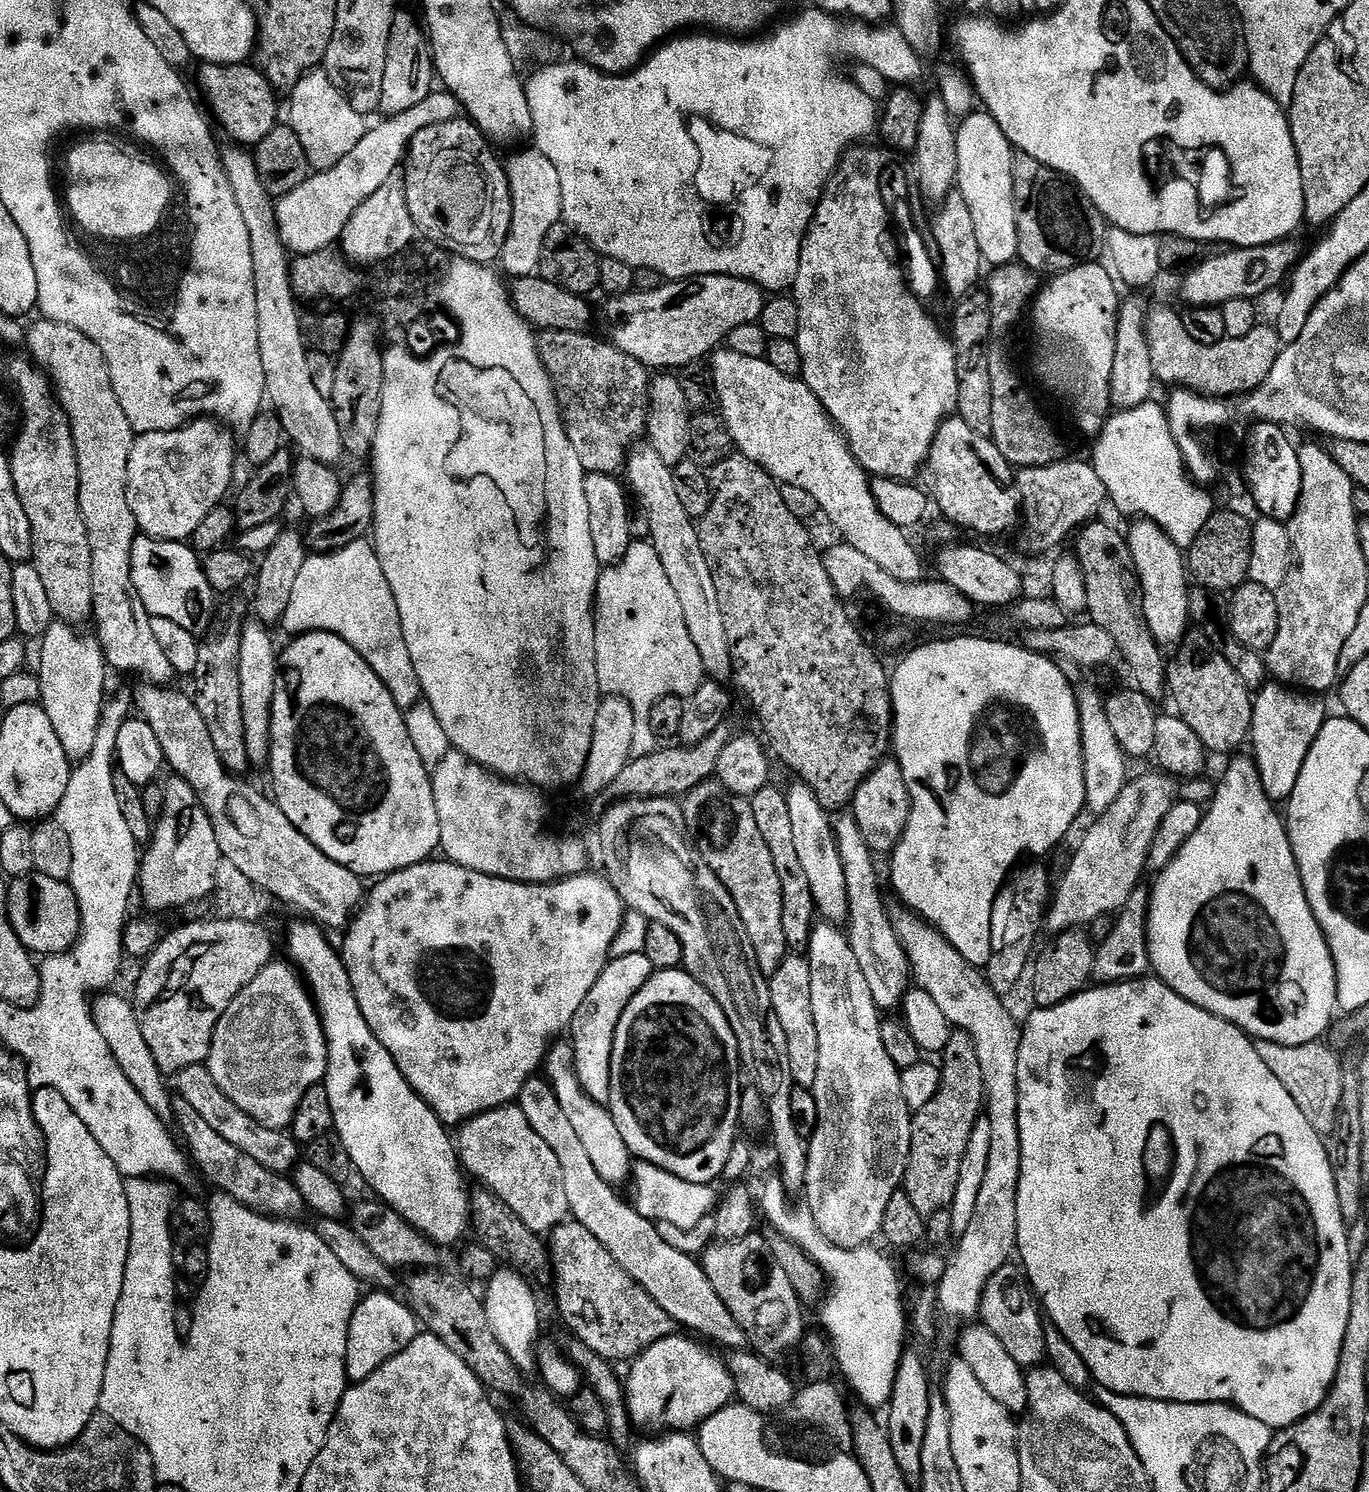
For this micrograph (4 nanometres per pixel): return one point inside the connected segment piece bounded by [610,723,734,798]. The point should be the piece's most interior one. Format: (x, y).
(670, 772)

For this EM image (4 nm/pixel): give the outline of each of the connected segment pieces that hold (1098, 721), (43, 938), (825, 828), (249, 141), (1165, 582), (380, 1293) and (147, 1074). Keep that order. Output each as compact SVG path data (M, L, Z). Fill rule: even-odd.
M1080 688L1076 693L1076 709L1080 715L1080 753L1082 754L1082 766L1084 767L1084 802L1085 807L1093 815L1104 813L1122 794L1125 784L1130 779L1128 773L1129 761L1119 740L1114 736L1113 727L1107 721L1105 697L1099 696L1092 688Z
M39 874L15 877L8 888L8 921L22 946L40 958L69 952L80 936L80 907L67 880Z
M793 782L789 788L786 788L786 795L790 827L793 829L791 844L806 875L813 907L819 915L820 913L823 915L821 917L825 921L835 924L845 923L848 918L845 871L842 870L841 856L837 850L831 817L821 801L810 790L810 786Z
M201 63L200 88L212 107L218 123L224 127L229 141L240 146L255 146L270 134L270 130L278 127L276 120L277 89L261 74L259 67L251 63L242 64L206 64Z
M1139 519L1132 528L1132 536L1127 537L1128 549L1134 558L1134 566L1140 570L1143 569L1140 576L1140 586L1144 594L1144 617L1148 623L1149 634L1156 640L1160 646L1172 644L1179 645L1184 639L1190 628L1190 617L1188 615L1189 593L1184 593L1183 580L1186 580L1185 573L1181 571L1182 560L1176 556L1167 556L1160 548L1165 548L1168 552L1177 551L1176 544L1169 539L1166 532L1152 521ZM1145 568L1145 572L1144 572ZM1155 568L1165 568L1172 572L1169 576L1156 576ZM1180 568L1180 572L1178 571Z
M372 1290L357 1304L346 1346L346 1374L349 1381L359 1382L370 1378L378 1366L390 1362L394 1354L402 1354L418 1334L418 1321L403 1299L395 1300L388 1290Z
M100 994L91 1001L92 1017L98 1026L98 1034L106 1038L106 1046L110 1046L110 1054L118 1062L122 1074L142 1094L142 1102L154 1110L154 1114L161 1118L168 1118L173 1115L174 1104L168 1101L168 1088L164 1085L165 1073L160 1071L160 1067L154 1062L154 1054L150 1054L150 1046L146 1046L146 1038L142 1038L142 1030L138 1030L138 1018L127 999L120 996L108 996L112 994Z

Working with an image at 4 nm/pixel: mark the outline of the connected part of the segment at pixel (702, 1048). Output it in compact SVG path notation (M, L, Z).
M683 967L653 971L646 986L626 1006L614 1034L612 1085L607 1103L628 1151L637 1161L658 1166L686 1182L719 1181L731 1147L738 1141L741 1072L736 1035L716 999Z

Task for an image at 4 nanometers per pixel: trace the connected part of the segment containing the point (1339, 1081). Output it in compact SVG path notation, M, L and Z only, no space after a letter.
M1256 1040L1254 1045L1258 1058L1272 1071L1274 1078L1278 1078L1282 1086L1286 1086L1290 1098L1294 1098L1298 1110L1302 1110L1306 1122L1314 1126L1314 1130L1321 1138L1330 1137L1335 1130L1336 1117L1339 1114L1344 1074L1342 1064L1336 1061L1335 1054L1324 1045L1324 1042L1282 1046L1274 1042Z

